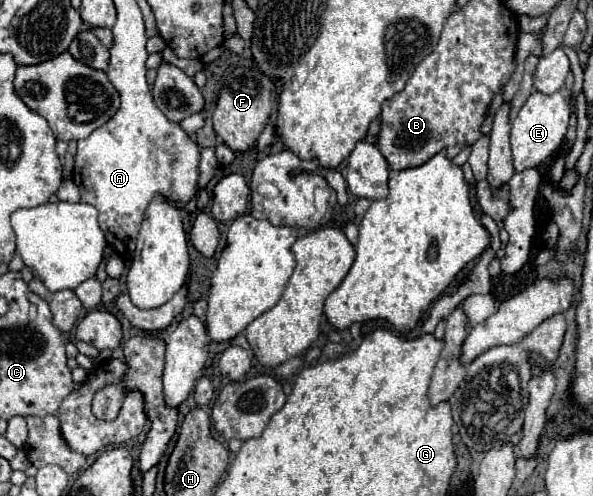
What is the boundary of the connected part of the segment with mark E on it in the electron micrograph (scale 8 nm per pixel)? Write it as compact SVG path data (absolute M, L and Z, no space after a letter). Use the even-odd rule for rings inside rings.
M533 92L527 98L517 118L511 122L511 148L513 148L513 164L517 172L539 166L563 142L569 126L569 116L571 116L569 102L561 92L549 96L541 92Z

